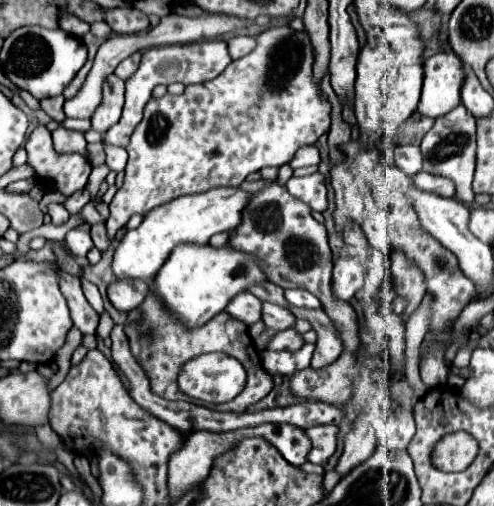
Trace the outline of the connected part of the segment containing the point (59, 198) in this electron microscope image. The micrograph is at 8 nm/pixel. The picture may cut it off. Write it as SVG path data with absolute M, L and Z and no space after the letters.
M49 191L46 192L42 198L42 200L40 201L40 208L42 210L42 212L44 214L47 213L47 206L50 203L64 203L64 201L66 201L67 197L62 195L60 192L58 191Z

